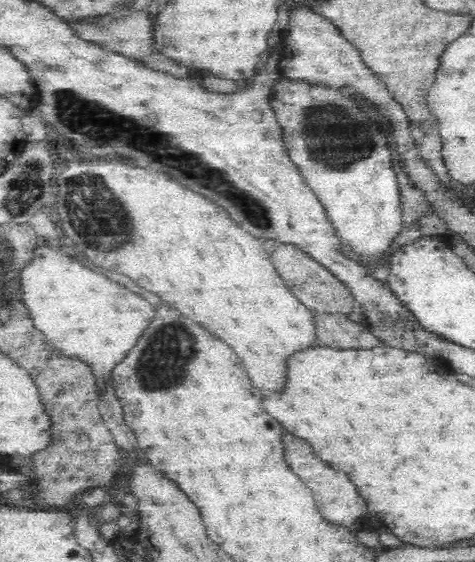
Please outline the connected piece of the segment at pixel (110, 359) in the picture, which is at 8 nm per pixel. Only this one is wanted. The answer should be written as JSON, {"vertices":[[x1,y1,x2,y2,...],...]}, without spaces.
{"vertices":[[49,242,34,248,34,257,31,264,21,272,21,282,25,288,25,304,29,304,29,310,33,312,33,320,37,328,59,348,65,355,77,356,93,366,93,374,97,379,98,394,102,393,106,382,107,374,127,356,127,352,137,344,145,328,155,318,155,308,141,298,139,294,127,290,125,286,113,282,105,274,93,272,79,260,71,258,63,250,53,248]]}

